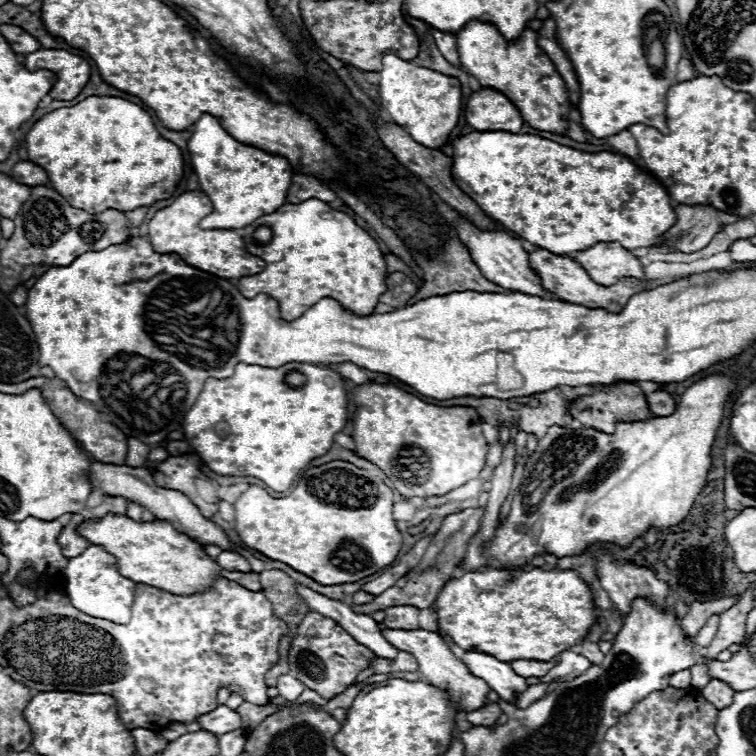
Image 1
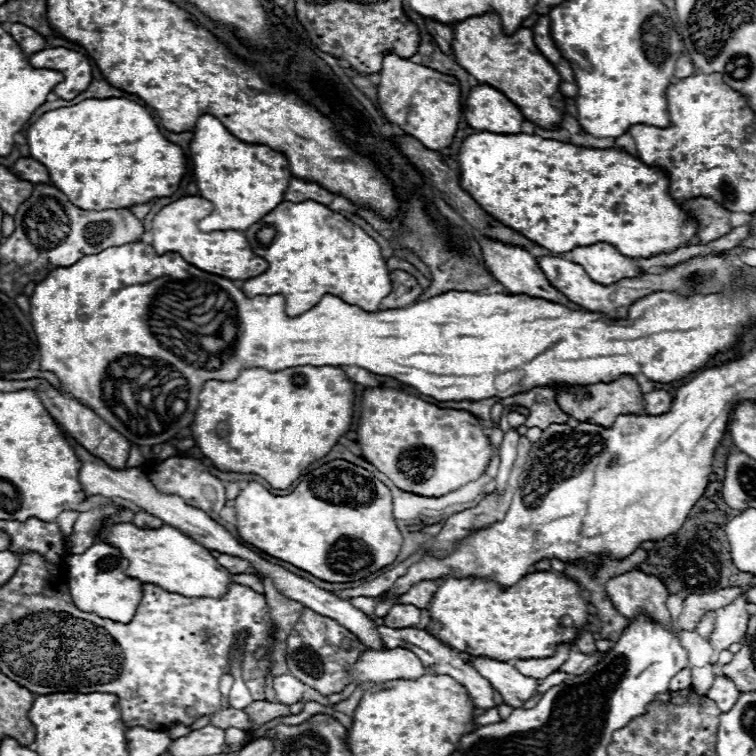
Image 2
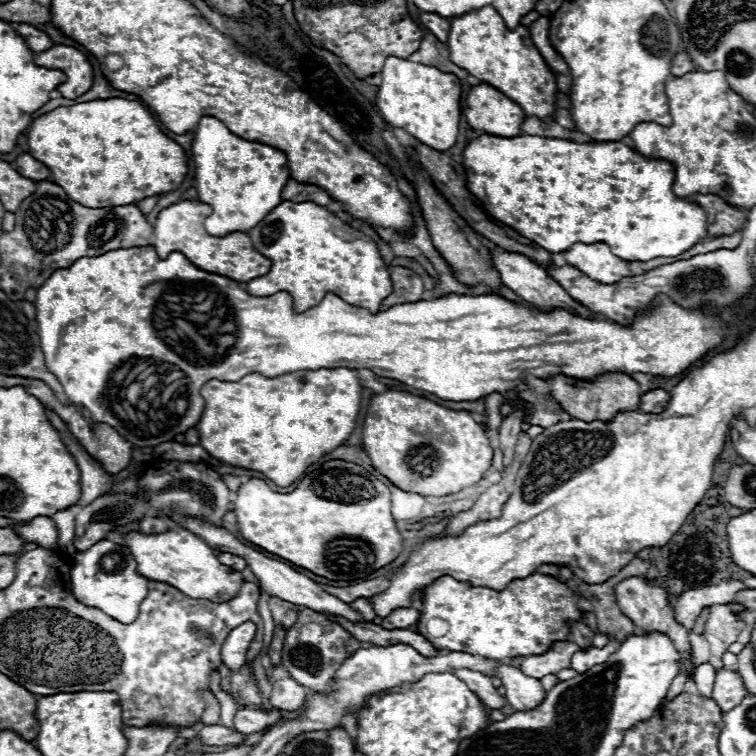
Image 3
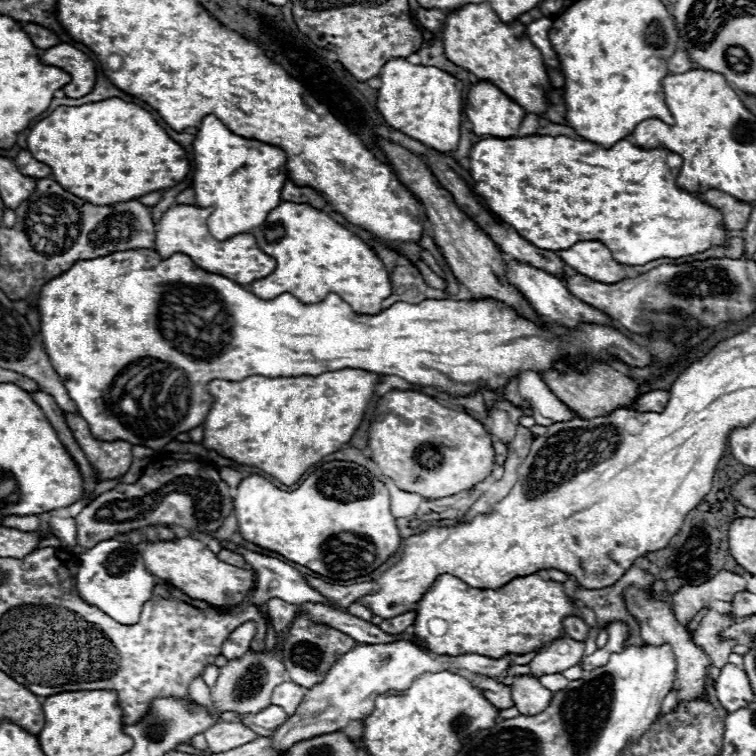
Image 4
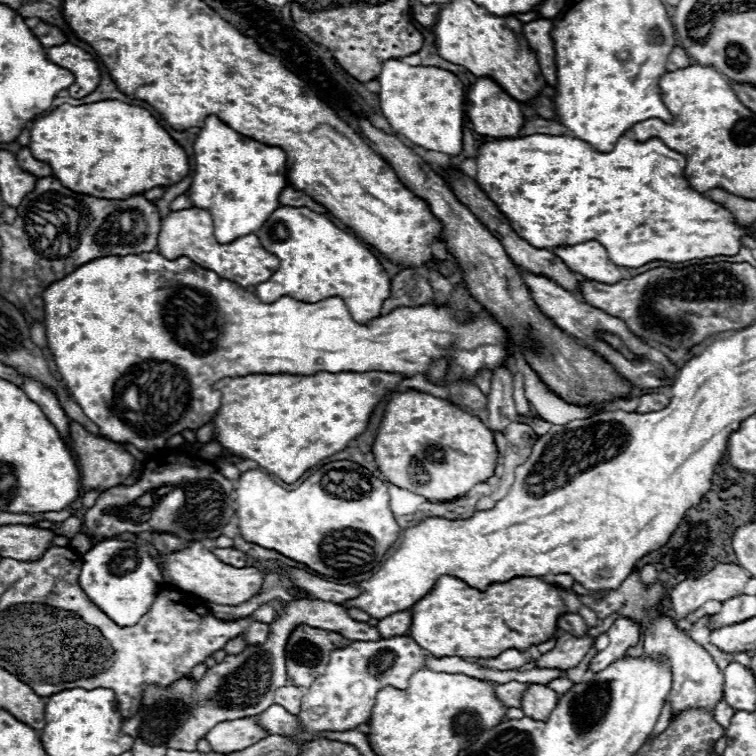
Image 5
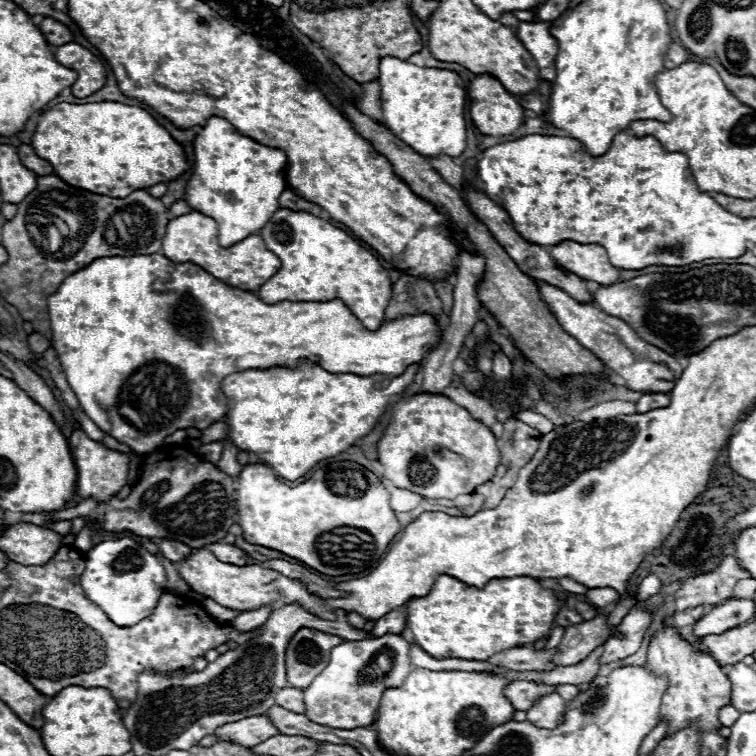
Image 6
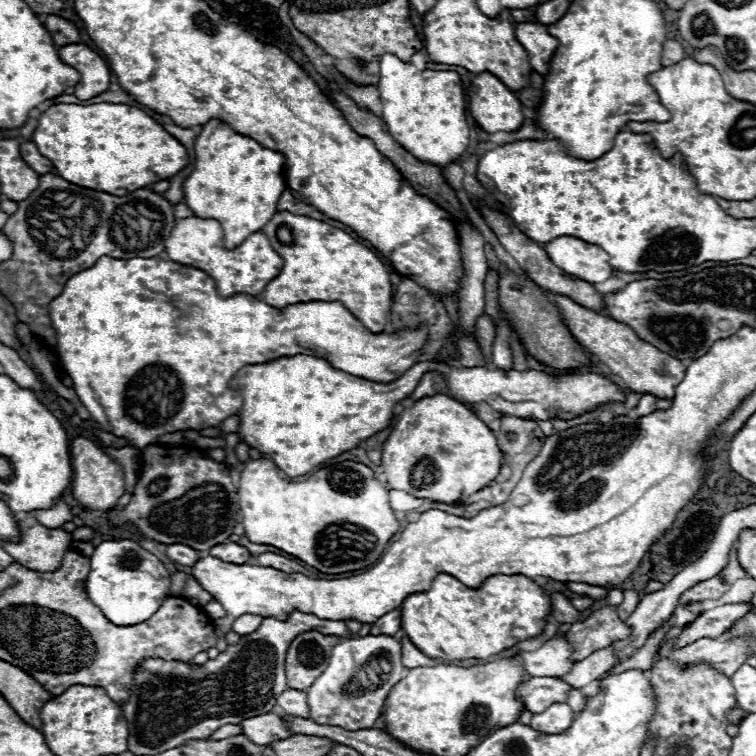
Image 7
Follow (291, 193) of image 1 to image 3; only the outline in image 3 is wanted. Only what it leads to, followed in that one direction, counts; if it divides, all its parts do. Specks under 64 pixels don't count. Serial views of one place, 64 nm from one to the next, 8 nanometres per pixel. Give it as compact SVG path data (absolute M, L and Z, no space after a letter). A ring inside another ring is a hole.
M288 180L284 190L282 190L282 200L292 200L292 202L314 202L318 206L328 206L332 204L332 198L318 186L310 184L300 184L296 180Z

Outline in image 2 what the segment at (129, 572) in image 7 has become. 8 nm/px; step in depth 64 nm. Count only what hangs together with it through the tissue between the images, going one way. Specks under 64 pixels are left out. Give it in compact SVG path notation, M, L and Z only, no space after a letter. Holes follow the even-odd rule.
M106 542L92 544L84 554L68 556L68 588L74 604L84 612L94 612L102 618L128 624L142 598L142 582L126 574L130 562Z

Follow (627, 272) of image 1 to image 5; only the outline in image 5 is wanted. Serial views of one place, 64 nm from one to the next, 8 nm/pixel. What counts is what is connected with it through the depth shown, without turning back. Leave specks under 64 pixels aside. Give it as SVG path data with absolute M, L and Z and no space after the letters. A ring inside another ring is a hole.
M592 240L592 242L582 242L582 244L568 244L568 246L558 246L552 250L572 272L600 282L600 284L616 284L622 280L620 268L610 262L606 248Z

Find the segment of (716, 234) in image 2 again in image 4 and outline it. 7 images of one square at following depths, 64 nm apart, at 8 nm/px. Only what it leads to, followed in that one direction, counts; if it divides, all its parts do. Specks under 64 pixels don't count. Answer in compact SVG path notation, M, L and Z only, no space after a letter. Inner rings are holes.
M720 190L702 192L702 194L698 194L698 198L708 202L710 206L722 210L724 224L726 224L728 230L744 230L750 214L752 214L752 208L754 208L754 204L740 202L738 198L732 198L730 194L724 194Z

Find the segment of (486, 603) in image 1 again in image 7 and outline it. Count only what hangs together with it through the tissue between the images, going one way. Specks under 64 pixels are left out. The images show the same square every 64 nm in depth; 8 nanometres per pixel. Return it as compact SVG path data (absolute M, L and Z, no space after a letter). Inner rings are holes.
M438 574L432 580L432 586L428 592L408 596L400 606L402 632L428 658L442 658L442 660L488 660L500 654L502 650L516 646L522 640L538 636L544 628L544 618L548 614L550 614L548 594L540 586L536 586L536 582L520 574L490 576L476 590L466 588L450 574Z

